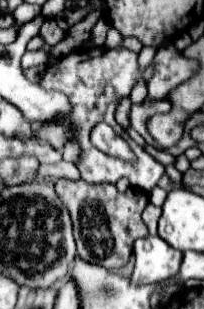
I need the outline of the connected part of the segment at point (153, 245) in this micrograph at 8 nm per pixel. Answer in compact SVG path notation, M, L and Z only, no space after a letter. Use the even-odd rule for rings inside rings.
M159 236L137 238L133 244L133 254L135 254L135 270L131 282L137 284L151 284L161 282L163 278L171 278L173 274L177 274L183 258L179 250L171 248Z

